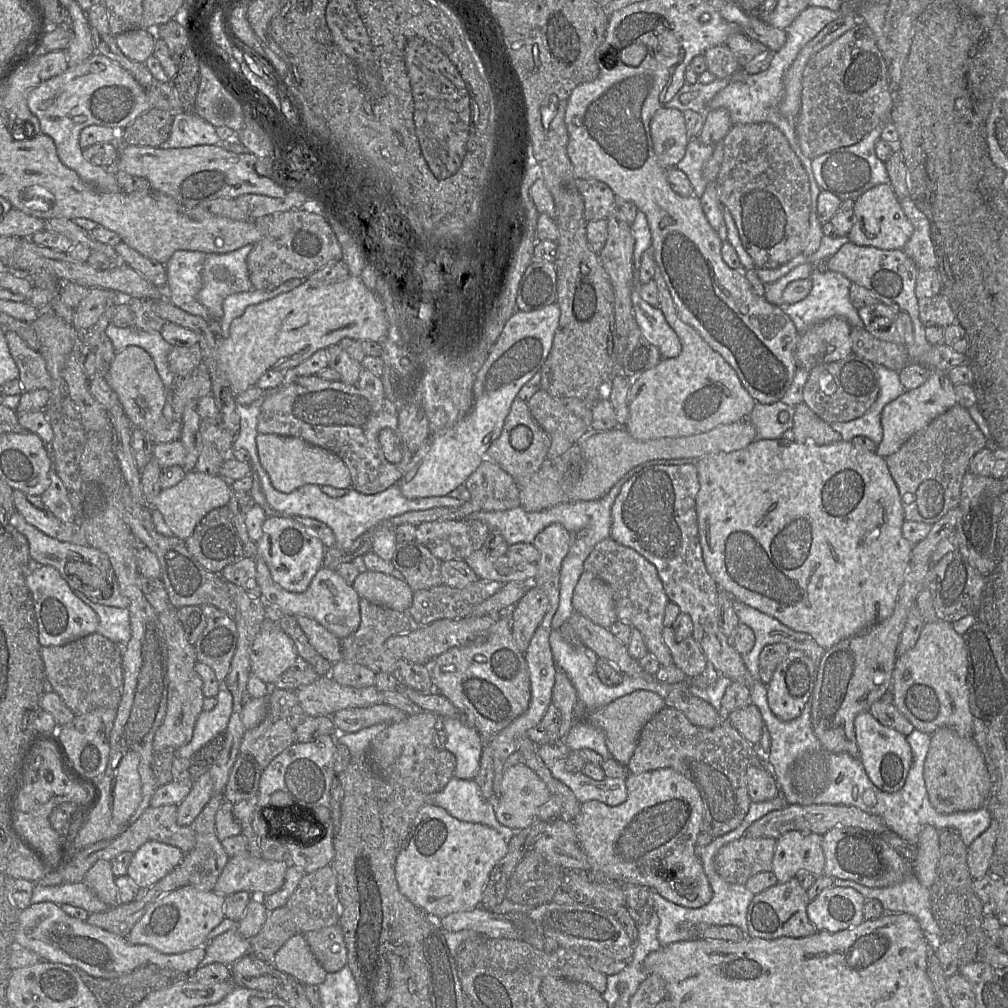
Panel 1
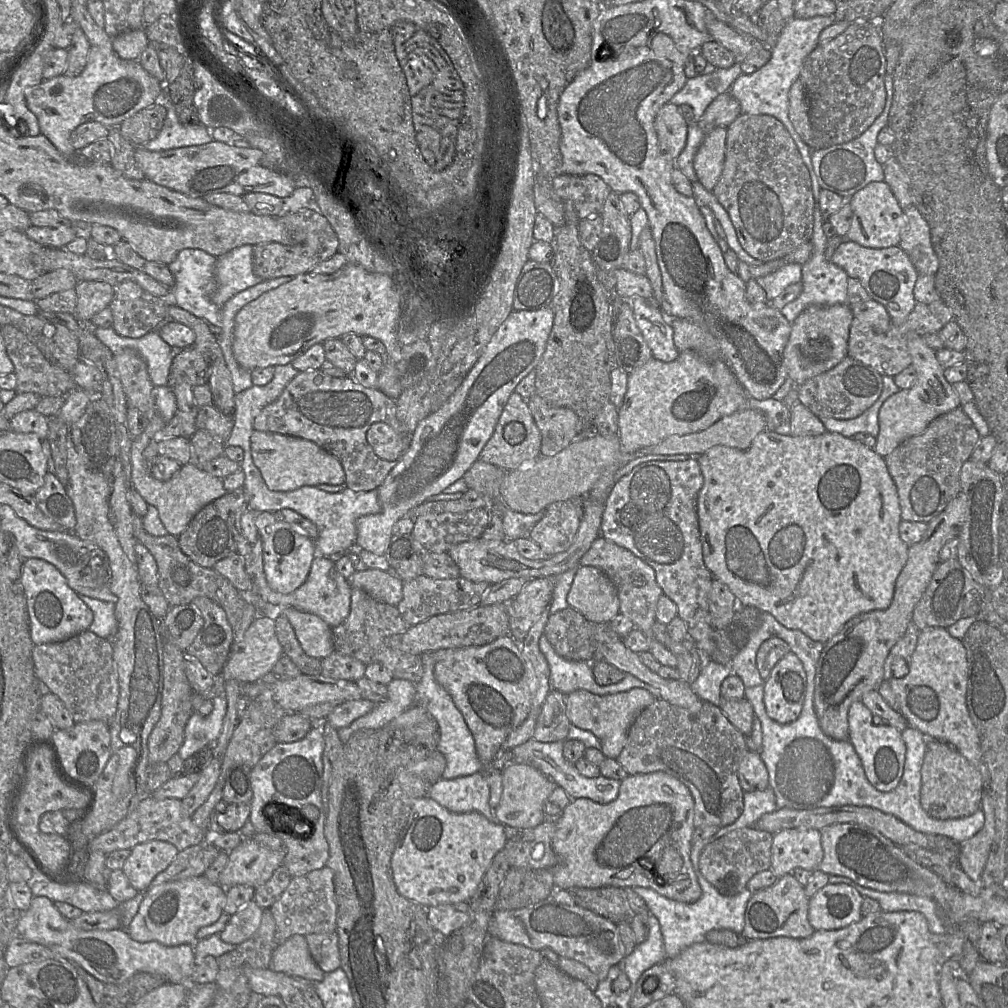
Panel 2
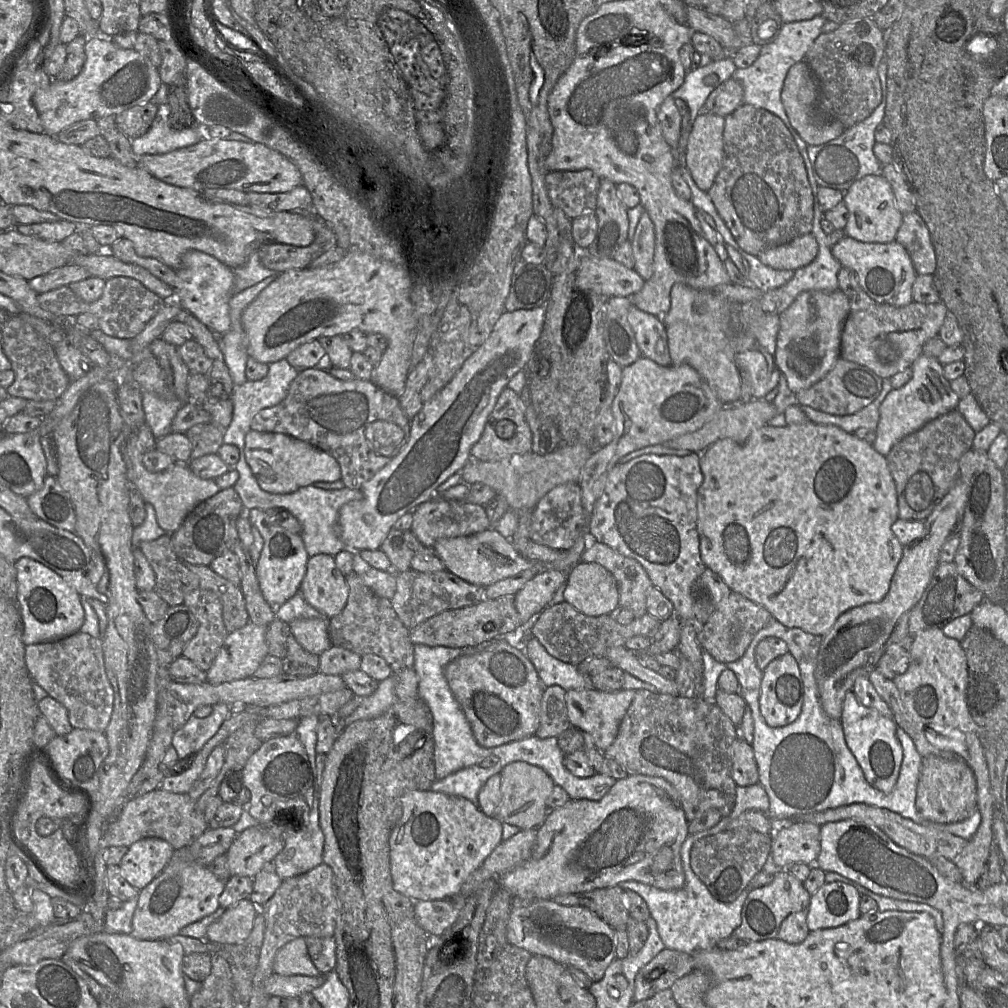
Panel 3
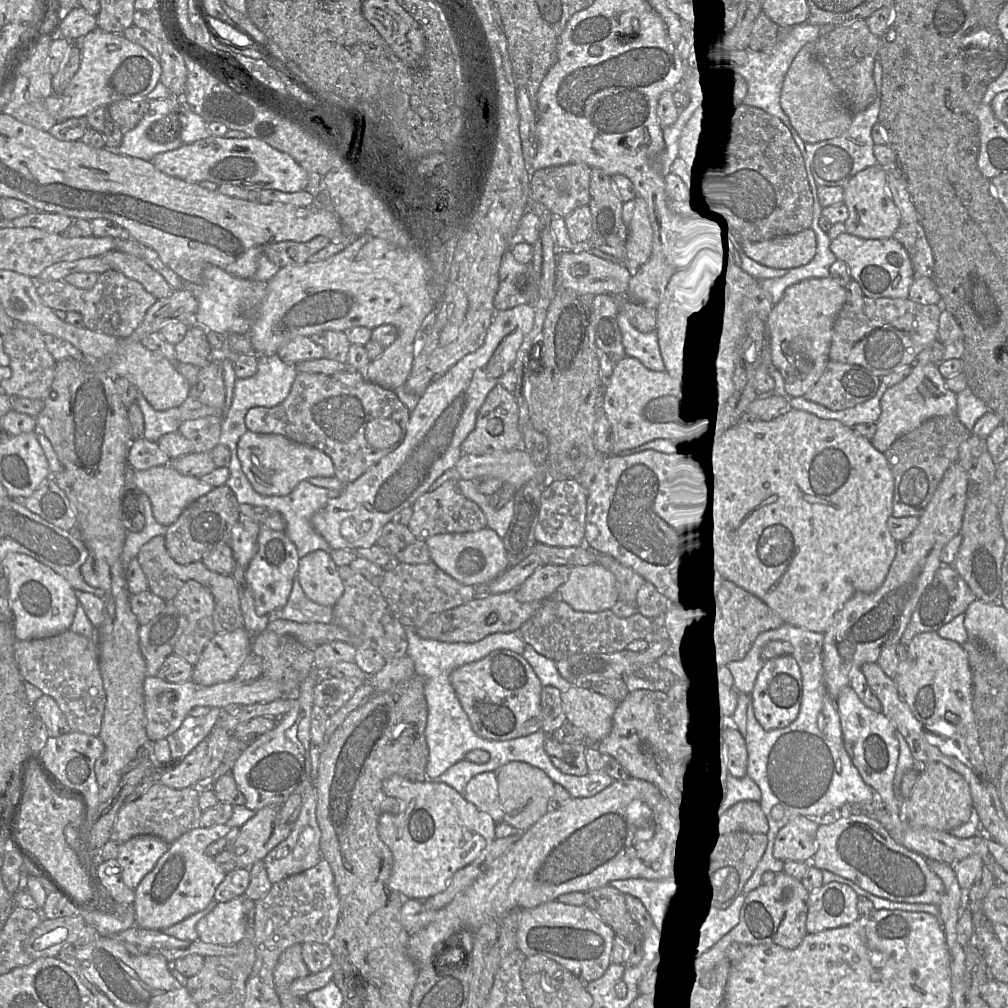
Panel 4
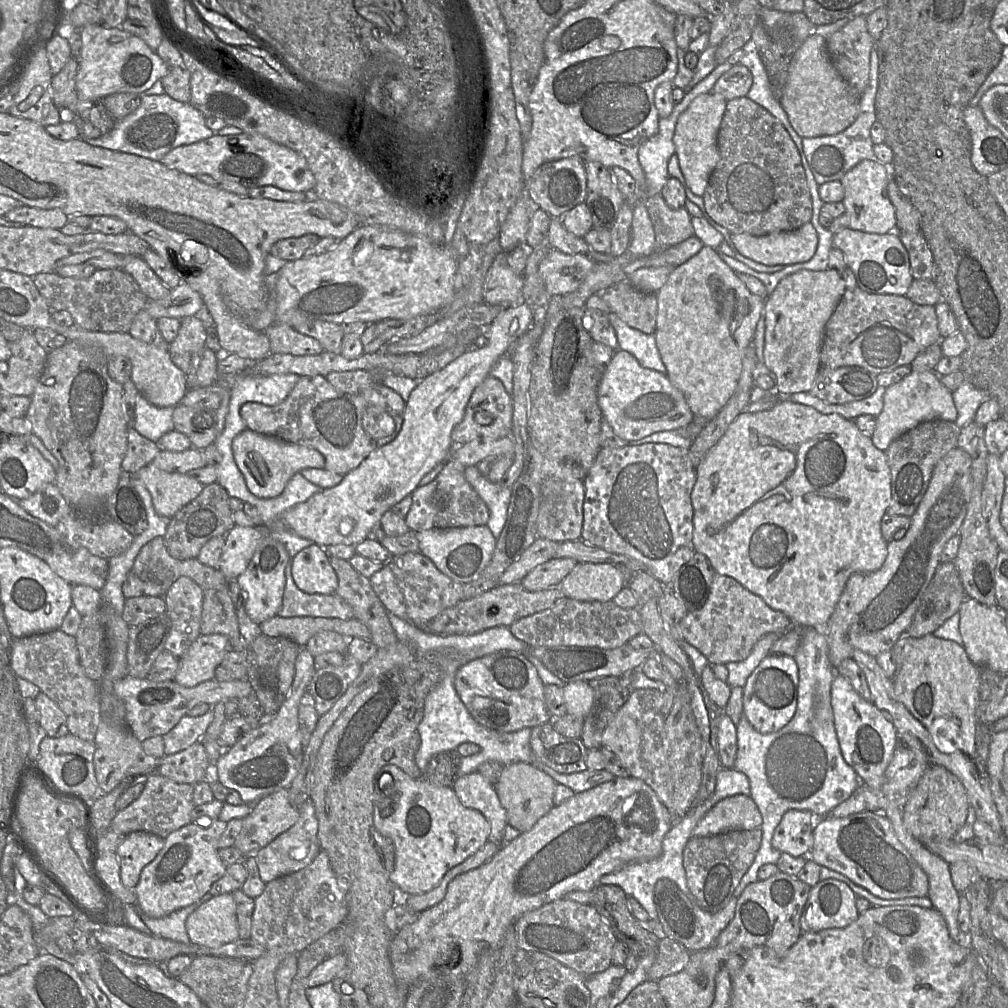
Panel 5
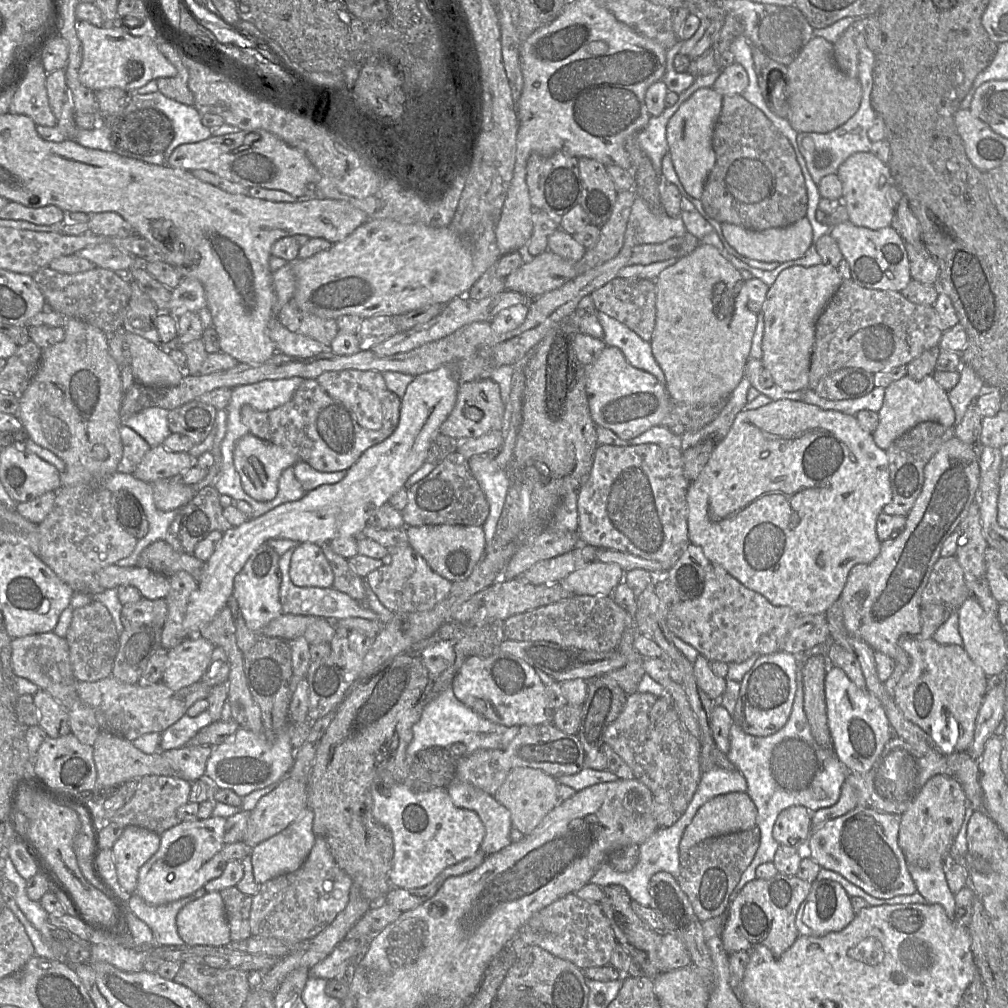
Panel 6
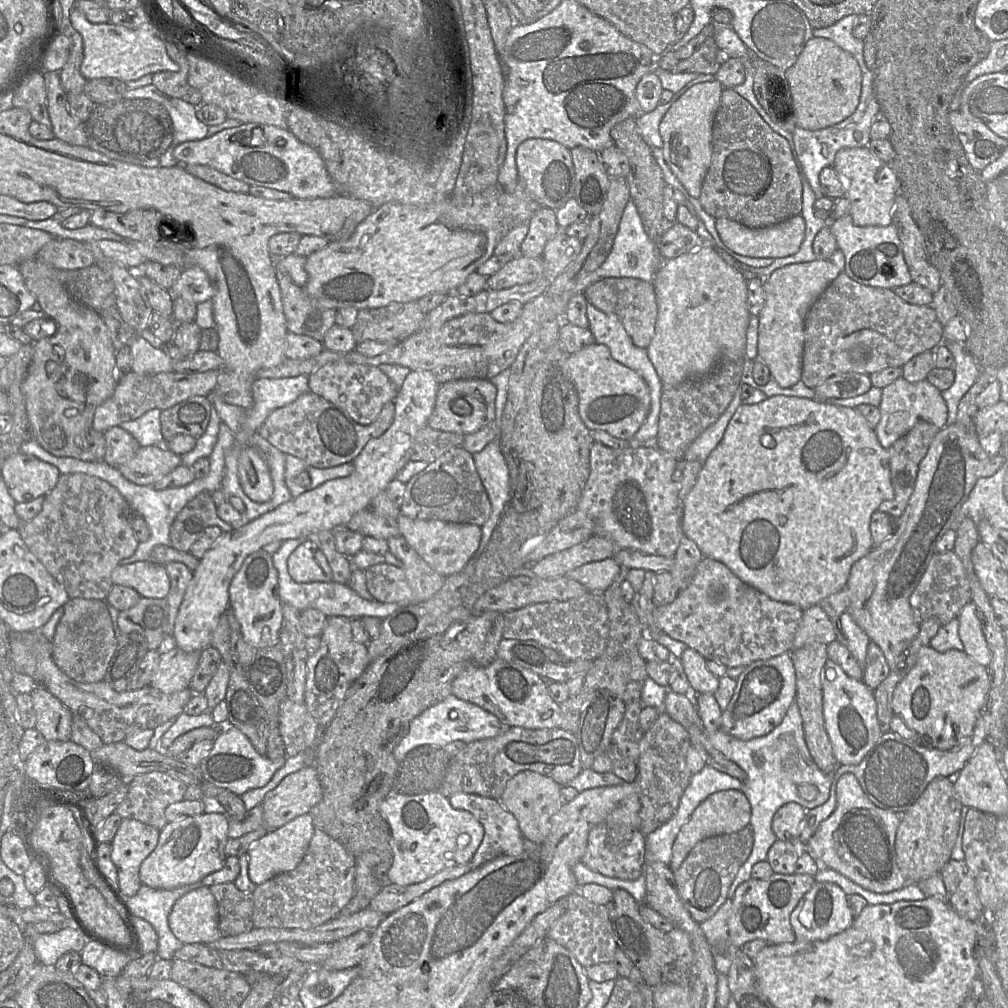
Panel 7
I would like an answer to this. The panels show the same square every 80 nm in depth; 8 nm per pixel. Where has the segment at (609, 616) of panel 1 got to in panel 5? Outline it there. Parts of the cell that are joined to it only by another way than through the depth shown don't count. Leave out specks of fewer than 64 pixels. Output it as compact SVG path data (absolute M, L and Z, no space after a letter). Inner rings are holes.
M578 563L558 587L567 598L607 602L627 585L627 574L614 564Z

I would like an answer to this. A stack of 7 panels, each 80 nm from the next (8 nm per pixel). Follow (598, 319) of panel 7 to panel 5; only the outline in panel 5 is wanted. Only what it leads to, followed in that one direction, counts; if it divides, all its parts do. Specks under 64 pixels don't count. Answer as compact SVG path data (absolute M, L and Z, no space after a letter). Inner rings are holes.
M610 312L608 318L616 332L619 349L632 354L642 367L667 374L654 334L645 334L630 327L615 313Z

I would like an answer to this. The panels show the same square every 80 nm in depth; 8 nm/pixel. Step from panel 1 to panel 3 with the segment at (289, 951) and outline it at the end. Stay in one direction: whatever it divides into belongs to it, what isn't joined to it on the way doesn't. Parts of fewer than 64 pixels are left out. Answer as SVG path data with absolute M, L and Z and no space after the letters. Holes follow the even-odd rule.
M295 938L281 947L274 958L273 973L283 976L318 976L321 973L311 960L306 940Z

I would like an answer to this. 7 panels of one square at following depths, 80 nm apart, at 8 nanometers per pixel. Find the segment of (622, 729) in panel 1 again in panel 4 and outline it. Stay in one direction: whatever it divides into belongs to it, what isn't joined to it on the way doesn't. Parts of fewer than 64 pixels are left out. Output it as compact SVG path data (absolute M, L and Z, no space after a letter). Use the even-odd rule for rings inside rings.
M572 685L561 694L561 698L567 721L583 729L590 742L598 744L611 732L613 715L619 703L592 691L584 685Z

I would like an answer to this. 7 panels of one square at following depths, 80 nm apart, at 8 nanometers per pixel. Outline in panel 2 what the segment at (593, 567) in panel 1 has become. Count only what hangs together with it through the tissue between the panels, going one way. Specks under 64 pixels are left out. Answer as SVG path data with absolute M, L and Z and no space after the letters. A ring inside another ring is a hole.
M598 537L590 549L580 559L581 566L593 566L600 569L615 585L619 598L619 613L627 616L634 624L634 628L643 632L649 642L649 652L662 665L677 667L674 654L656 640L653 625L656 622L657 602L663 594L655 577L654 569L631 551L618 546L614 542Z

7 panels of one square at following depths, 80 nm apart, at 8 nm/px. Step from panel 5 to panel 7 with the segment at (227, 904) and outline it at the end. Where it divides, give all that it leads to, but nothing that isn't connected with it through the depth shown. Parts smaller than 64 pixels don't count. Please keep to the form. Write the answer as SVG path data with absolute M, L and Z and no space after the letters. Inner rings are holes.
M207 886L179 898L169 914L168 923L183 944L209 944L222 936L217 902Z

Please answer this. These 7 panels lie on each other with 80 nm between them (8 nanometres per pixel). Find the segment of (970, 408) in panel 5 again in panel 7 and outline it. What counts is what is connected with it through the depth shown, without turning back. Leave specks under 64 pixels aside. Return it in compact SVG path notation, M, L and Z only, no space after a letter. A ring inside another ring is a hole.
M943 341L951 352L954 364L952 370L955 373L953 384L945 391L941 392L947 409L947 423L956 422L958 404L965 393L974 384L980 374L980 367L973 357L966 350L964 343L955 341Z

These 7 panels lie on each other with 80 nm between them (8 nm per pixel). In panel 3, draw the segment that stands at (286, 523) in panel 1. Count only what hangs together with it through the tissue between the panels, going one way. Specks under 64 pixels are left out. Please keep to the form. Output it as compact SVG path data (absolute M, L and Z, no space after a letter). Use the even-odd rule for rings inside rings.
M254 508L246 511L245 515L252 526L257 527L264 541L259 560L255 563L260 590L271 607L279 607L299 590L310 556L301 535L266 521L264 510Z

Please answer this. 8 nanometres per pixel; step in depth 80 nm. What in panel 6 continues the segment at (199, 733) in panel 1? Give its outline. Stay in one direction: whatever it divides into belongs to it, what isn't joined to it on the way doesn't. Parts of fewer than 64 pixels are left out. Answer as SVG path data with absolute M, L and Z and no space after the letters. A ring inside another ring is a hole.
M205 711L196 717L183 715L177 722L161 733L160 751L182 748L201 729L213 723L209 711Z

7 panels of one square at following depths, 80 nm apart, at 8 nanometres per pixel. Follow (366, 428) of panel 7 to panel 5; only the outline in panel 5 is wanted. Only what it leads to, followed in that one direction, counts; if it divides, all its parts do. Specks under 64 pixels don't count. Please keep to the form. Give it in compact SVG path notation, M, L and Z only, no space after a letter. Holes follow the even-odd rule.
M315 375L301 376L282 403L267 406L247 402L242 405L240 414L249 430L316 449L325 457L324 469L346 475L372 451L396 438L402 428L405 407L403 398L381 382L375 382L356 394L347 394L335 389L325 376ZM371 406L379 406L392 416L395 430L391 435L375 439L364 430L362 416Z

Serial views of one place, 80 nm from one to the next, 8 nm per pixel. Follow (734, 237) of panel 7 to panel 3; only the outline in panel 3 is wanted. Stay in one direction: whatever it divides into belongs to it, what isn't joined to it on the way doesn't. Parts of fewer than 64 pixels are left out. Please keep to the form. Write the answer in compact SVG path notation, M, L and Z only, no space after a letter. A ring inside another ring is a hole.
M809 233L761 252L757 257L764 265L773 269L795 271L810 264L817 253L818 243L813 233Z

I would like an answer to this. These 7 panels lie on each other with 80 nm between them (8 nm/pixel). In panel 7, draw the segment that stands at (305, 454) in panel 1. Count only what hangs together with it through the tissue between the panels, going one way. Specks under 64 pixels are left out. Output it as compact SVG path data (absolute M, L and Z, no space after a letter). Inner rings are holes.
M252 446L242 447L237 467L243 492L254 502L269 501L274 492L274 484L262 453Z

